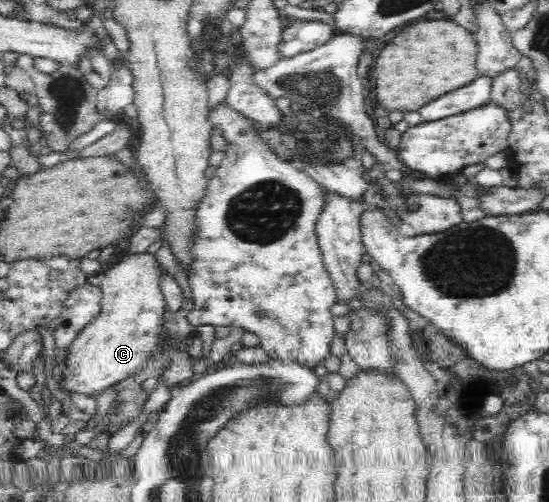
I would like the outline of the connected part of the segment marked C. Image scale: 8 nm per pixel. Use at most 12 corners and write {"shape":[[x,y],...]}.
{"shape":[[148,252],[104,274],[62,361],[96,397],[148,365],[167,305]]}

